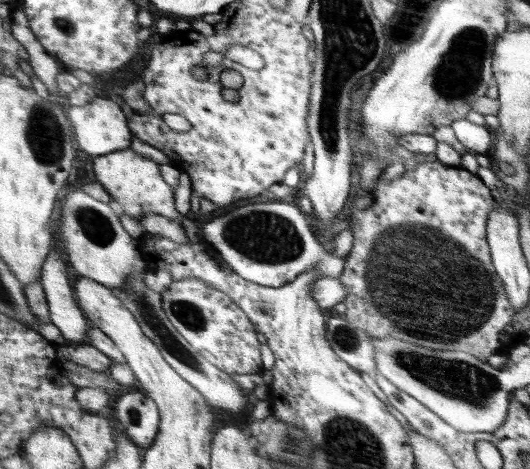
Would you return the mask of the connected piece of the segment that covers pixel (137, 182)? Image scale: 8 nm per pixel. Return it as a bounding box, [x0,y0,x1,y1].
[91,148,203,243]

